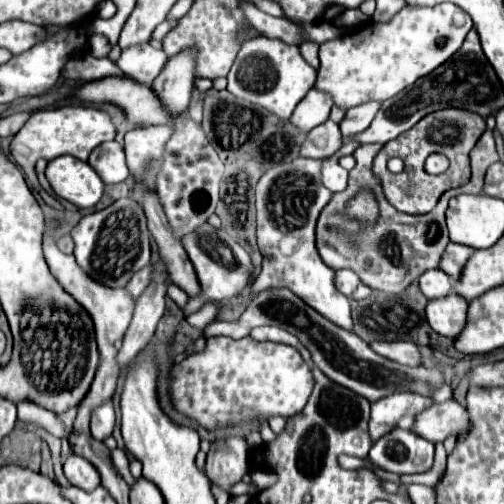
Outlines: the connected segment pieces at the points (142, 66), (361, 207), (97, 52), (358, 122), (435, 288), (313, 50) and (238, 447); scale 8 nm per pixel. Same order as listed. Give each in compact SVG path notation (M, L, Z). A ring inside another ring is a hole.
M148 43L148 45L134 45L132 49L122 49L122 55L116 61L116 65L124 75L150 85L162 71L166 59L168 55L164 51L158 51Z
M370 191L358 193L348 205L348 213L352 213L352 217L358 217L362 223L374 223L378 219L376 211L378 211L376 199L372 197Z
M92 35L90 41L88 41L88 53L92 57L108 57L110 49L112 47L110 47L110 43L108 43L108 39L104 35Z
M368 101L364 105L356 105L356 109L348 109L344 121L340 123L342 135L348 137L348 135L354 135L358 131L364 131L372 123L380 105L382 105L382 101Z
M428 269L420 275L420 291L428 299L446 297L454 287L454 281L442 269Z
M304 41L304 43L300 45L300 51L302 51L304 59L306 59L310 65L314 65L314 69L318 69L318 43L314 43L314 41Z
M228 439L218 445L212 445L204 473L210 479L210 483L218 485L226 493L230 493L232 485L240 483L244 475L250 471L252 465L248 465L250 447L242 439Z

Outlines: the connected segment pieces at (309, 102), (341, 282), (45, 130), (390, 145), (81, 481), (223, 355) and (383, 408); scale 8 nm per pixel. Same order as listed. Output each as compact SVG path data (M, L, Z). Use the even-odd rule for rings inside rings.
M312 87L308 91L308 95L304 97L304 101L300 101L300 105L296 105L290 121L302 131L310 131L328 119L330 109L332 109L332 97L328 97L328 93L320 93L320 89Z
M340 269L340 271L336 271L336 275L334 275L334 285L336 285L336 289L338 289L340 293L344 293L346 297L352 295L352 291L358 287L358 283L360 283L358 275L352 273L350 269Z
M66 105L58 109L42 109L36 111L24 127L14 135L10 145L10 155L24 169L26 177L34 177L34 165L38 159L56 159L60 155L72 155L80 161L86 161L90 151L104 141L112 141L116 137L116 129L108 117L98 107L82 107L82 105Z
M442 109L430 113L428 117L420 119L408 133L400 133L400 137L384 143L380 153L374 159L374 175L380 177L382 191L392 207L398 211L418 215L428 213L440 195L452 187L460 187L470 179L470 149L476 145L480 135L484 133L486 123L478 113L468 113L464 109ZM430 153L444 153L450 159L450 167L440 175L428 175L424 171L424 161ZM390 157L400 157L404 161L404 171L394 175L388 171L386 163Z
M70 455L68 457L68 461L64 463L64 475L74 487L80 487L84 491L92 491L100 485L98 471L94 469L92 463L88 463L80 455Z
M250 335L242 339L230 339L230 337L210 337L206 339L204 351L186 357L182 363L174 365L170 371L170 383L168 383L168 393L172 399L172 405L176 411L182 415L198 421L208 431L216 431L220 427L226 427L226 423L236 425L242 421L252 421L256 417L292 417L304 409L308 403L308 397L314 387L314 377L304 363L302 355L284 343L260 343L254 341Z
M394 393L372 405L372 417L368 433L372 443L390 433L392 429L412 429L416 413L422 413L432 405L434 399L416 393Z

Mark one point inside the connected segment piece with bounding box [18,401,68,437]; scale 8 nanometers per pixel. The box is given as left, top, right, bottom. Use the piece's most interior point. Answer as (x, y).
(27, 412)

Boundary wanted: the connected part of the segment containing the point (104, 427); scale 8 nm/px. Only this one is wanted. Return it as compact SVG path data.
M106 401L104 405L96 407L90 419L90 431L92 437L96 437L96 441L104 441L106 437L112 435L114 429L114 405L112 401Z

